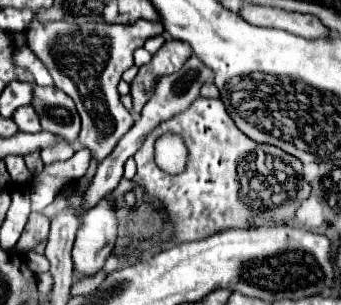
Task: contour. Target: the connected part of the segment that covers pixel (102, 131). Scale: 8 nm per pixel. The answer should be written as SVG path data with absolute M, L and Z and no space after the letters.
M139 19L133 25L85 25L73 27L71 23L37 23L27 29L29 49L47 65L55 87L65 91L77 105L83 129L79 133L81 147L89 149L93 159L101 163L119 143L119 139L133 127L135 119L121 105L117 83L123 71L133 65L133 51L143 47L149 37L161 35L163 27L157 21Z

